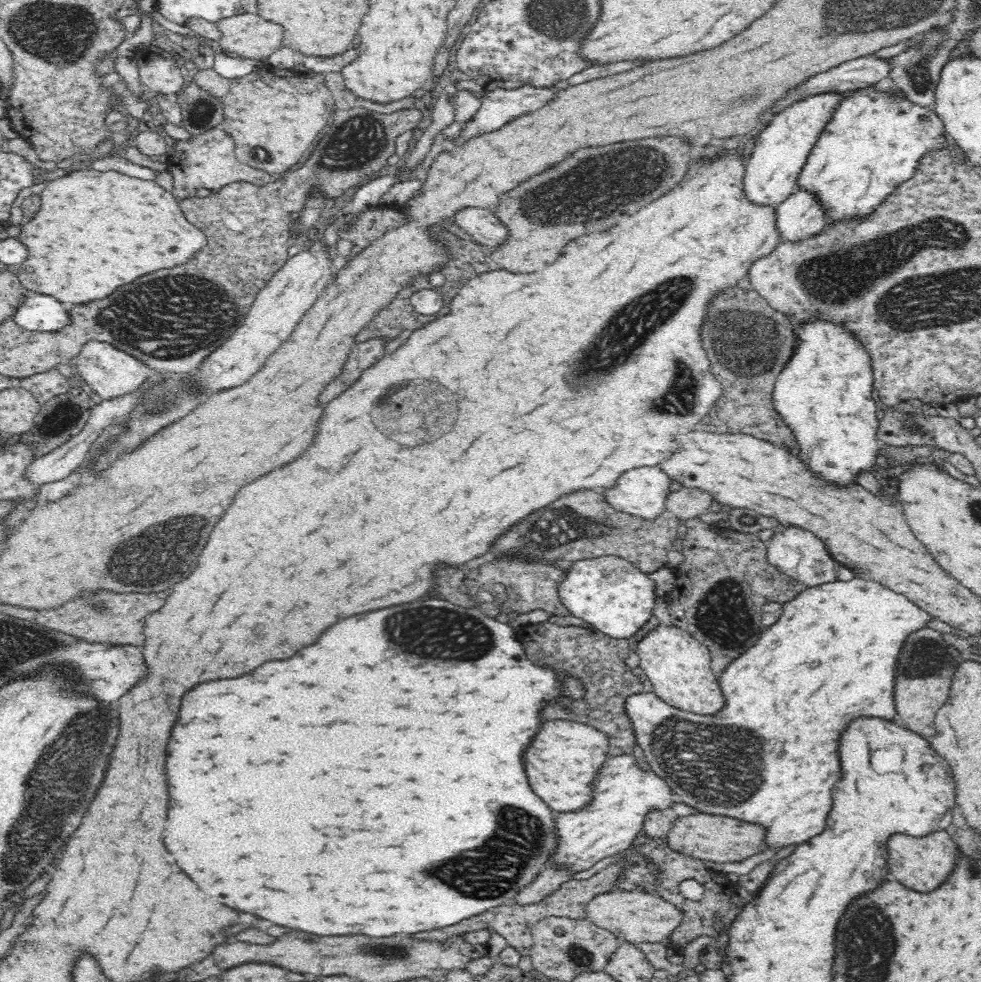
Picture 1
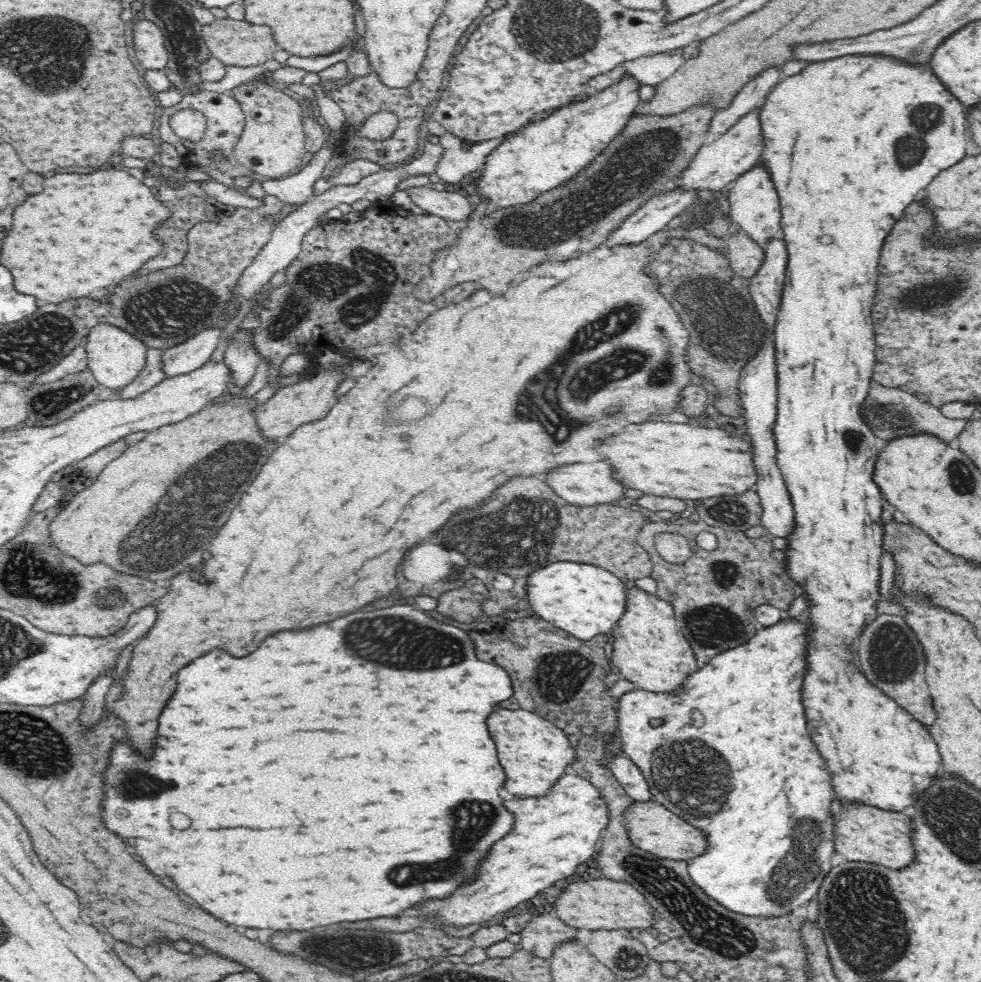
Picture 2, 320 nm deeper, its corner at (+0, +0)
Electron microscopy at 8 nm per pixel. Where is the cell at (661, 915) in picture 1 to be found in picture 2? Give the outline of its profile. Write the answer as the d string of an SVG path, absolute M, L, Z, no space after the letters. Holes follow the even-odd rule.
M608 878L568 884L551 908L564 923L586 930L646 930L656 922L656 909L635 887Z

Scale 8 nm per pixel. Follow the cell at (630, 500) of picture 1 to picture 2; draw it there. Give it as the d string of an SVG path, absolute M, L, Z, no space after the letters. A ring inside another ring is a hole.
M606 462L560 470L560 474L552 474L548 482L556 486L560 497L583 508L608 504L632 505L633 502L626 500L628 486L616 478L616 468Z

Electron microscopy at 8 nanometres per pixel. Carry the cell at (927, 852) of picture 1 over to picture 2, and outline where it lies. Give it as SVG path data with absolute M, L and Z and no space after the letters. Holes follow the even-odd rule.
M836 800L837 826L834 830L836 852L842 854L847 861L877 864L890 870L904 870L916 860L916 848L914 848L916 826L913 818L906 816L906 812L898 814L863 804L852 804L852 806L856 808L850 808L850 804L841 804Z

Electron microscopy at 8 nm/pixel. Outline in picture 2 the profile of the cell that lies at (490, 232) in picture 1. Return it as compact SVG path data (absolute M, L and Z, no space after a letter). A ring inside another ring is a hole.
M414 186L406 191L416 205L423 208L429 215L438 216L446 221L464 222L470 220L475 201L466 198L456 191L432 190L429 186Z

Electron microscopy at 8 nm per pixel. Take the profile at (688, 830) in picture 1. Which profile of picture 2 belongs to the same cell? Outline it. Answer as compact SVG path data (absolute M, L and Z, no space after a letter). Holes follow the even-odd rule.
M656 800L648 802L634 802L625 815L627 830L634 845L643 851L656 854L668 860L690 861L706 853L710 848L708 833L696 828L690 822L685 822L664 805Z

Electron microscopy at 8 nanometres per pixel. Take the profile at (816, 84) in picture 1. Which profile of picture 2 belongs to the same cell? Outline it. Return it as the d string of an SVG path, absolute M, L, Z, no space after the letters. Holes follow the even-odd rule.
M762 106L754 107L750 114L746 113L736 125L729 128L728 132L720 136L718 140L710 145L701 146L694 160L690 162L690 166L682 172L682 178L675 182L684 189L692 187L706 190L708 194L721 192L724 188L728 188L733 180L744 174L744 171L752 168L761 158L764 150L764 131L762 131L760 112L762 112Z

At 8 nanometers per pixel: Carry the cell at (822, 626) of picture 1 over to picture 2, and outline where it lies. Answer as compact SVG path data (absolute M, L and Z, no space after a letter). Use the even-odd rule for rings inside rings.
M797 617L784 618L774 623L774 626L765 626L752 636L752 640L746 644L725 650L717 654L704 668L699 668L688 680L686 680L686 692L684 696L673 694L656 694L646 690L634 689L618 698L617 721L620 728L620 748L624 755L632 760L641 774L648 782L652 797L668 810L680 816L685 822L693 826L704 826L708 833L710 848L707 852L688 861L688 871L692 880L696 882L711 898L722 903L732 911L746 915L782 915L788 912L796 912L796 908L807 901L813 900L820 889L823 878L832 868L830 858L836 851L834 830L836 798L832 794L830 786L831 775L826 772L826 760L820 756L816 744L810 740L810 734L806 730L806 706L804 706L804 680L808 676L808 648L810 648L810 632L812 621L810 618ZM692 740L702 740L708 746L696 746Z

